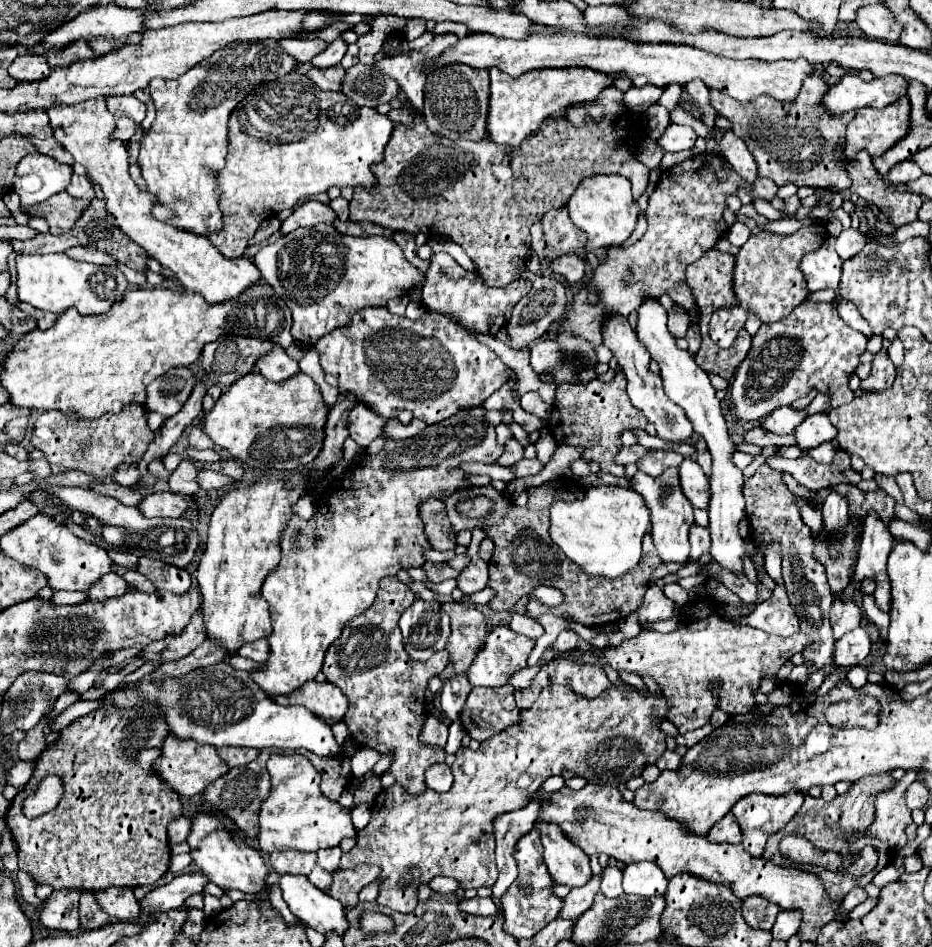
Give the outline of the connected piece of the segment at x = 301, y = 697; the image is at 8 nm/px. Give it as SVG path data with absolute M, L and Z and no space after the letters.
M311 680L309 684L303 684L299 690L287 696L275 696L273 700L285 706L305 706L321 720L335 720L335 722L343 720L345 712L349 710L347 696L337 686L329 682L319 684L315 680Z

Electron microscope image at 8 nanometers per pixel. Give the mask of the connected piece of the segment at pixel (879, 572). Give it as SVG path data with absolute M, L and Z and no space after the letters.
M869 512L869 516L865 516L863 520L861 552L855 570L855 583L850 583L848 586L849 591L857 591L858 583L863 580L863 576L873 578L877 582L877 590L873 596L877 600L877 606L885 612L889 612L889 602L891 602L885 560L889 558L893 542L895 538L889 534L885 522L877 518L875 512Z

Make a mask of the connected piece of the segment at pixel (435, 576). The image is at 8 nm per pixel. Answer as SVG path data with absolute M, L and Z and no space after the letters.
M425 562L421 568L427 572L427 578L429 578L431 582L443 582L443 580L447 580L447 578L457 578L457 574L459 574L457 570L453 570L453 568L447 566L447 564Z

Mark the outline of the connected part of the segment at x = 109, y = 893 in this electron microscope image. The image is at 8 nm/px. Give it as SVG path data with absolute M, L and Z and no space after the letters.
M107 888L101 892L93 892L97 896L97 904L101 904L101 910L117 920L137 920L139 908L133 896L133 890L129 888Z

